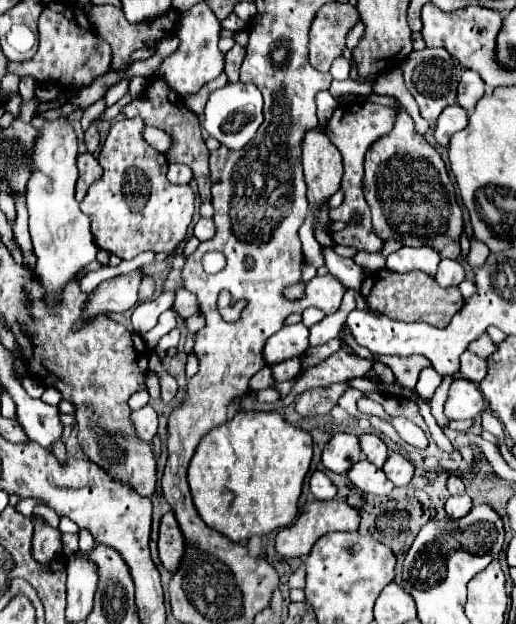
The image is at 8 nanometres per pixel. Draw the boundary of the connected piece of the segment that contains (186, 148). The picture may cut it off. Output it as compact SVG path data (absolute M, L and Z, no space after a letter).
M154 76L152 80L148 80L146 90L144 90L144 96L138 98L138 100L132 100L130 104L126 104L126 106L122 108L122 114L124 114L126 118L136 118L136 116L140 116L146 126L160 128L160 130L168 132L168 134L174 138L172 148L166 152L168 160L170 160L170 162L182 162L182 164L188 164L188 166L192 168L194 178L196 178L196 182L198 182L200 198L202 198L202 202L208 202L208 200L210 200L208 148L206 148L206 144L204 144L204 140L202 140L198 116L184 106L182 96L180 96L178 92L174 92L168 84L164 84L164 80L162 80L160 76Z

